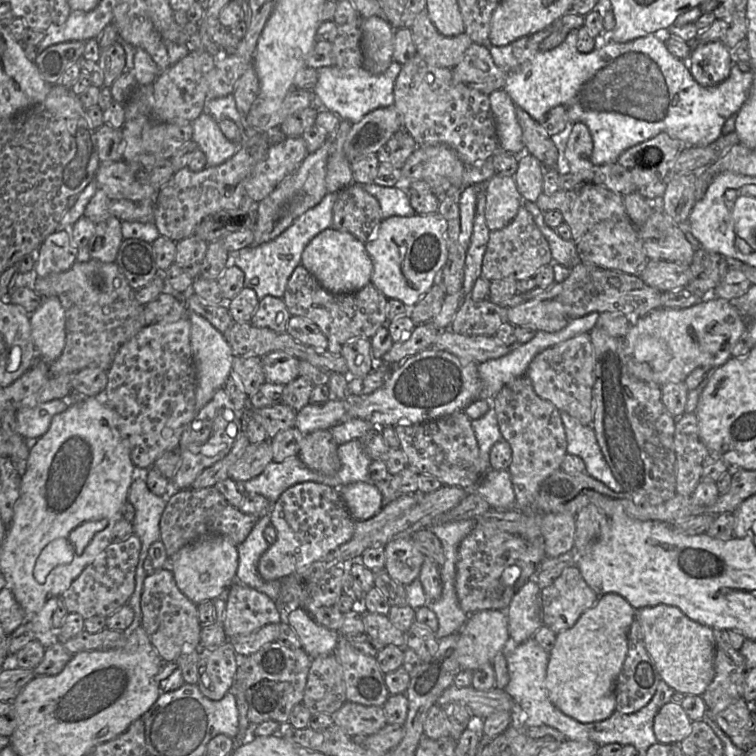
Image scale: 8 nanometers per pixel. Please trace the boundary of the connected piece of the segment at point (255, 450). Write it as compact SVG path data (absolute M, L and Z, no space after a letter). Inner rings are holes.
M270 440L250 444L243 455L230 467L229 478L236 483L244 483L260 475L273 461Z

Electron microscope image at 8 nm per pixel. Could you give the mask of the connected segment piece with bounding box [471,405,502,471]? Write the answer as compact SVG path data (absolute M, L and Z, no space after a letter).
M491 405L481 418L471 420L471 426L477 439L481 463L486 467L486 471L489 471L491 469L490 450L496 442L502 439L493 406Z

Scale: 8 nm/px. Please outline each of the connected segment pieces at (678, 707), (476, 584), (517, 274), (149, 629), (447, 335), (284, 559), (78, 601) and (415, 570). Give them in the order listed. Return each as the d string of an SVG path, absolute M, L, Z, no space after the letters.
M670 701L656 714L653 727L659 743L680 744L689 735L692 720L681 704Z
M477 522L473 530L460 543L457 553L455 590L461 609L471 615L482 610L506 611L517 590L505 585L503 573L510 550L522 548L522 539L496 529L490 523Z
M521 204L517 215L507 226L490 231L482 261L481 277L490 282L505 278L519 281L534 277L541 267L549 264L552 264L549 244L535 224L532 215Z
M163 567L146 576L141 595L141 625L152 645L165 663L175 662L178 657L200 649L202 625L197 605L177 587L172 571Z
M443 330L430 348L450 352L464 361L476 364L510 353L515 345L506 346L495 336L467 336Z
M313 481L298 483L283 492L273 505L270 520L277 531L277 539L260 557L257 568L260 576L267 581L282 579L297 571L303 571L313 562L321 560L353 538L356 523L338 489Z
M134 533L122 542L111 542L63 592L61 598L67 611L78 613L84 619L93 616L108 617L127 604L135 589L140 551L141 541Z
M410 537L390 541L385 546L385 569L404 586L419 578L425 558Z

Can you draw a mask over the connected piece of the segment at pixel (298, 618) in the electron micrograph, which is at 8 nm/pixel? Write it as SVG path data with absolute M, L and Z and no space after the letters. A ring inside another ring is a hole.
M302 607L290 610L286 621L296 632L301 647L311 659L335 652L341 636L339 631L320 625Z

